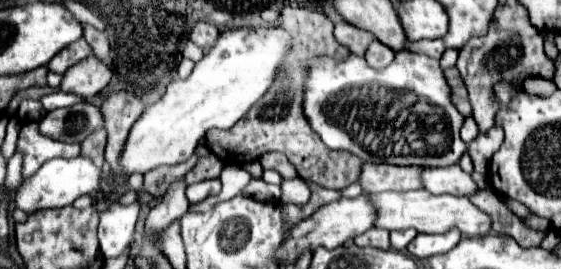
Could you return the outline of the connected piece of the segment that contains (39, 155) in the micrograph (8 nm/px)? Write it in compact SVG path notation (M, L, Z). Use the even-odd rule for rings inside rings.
M24 121L20 127L16 149L22 153L22 175L30 177L34 175L48 159L54 157L78 157L80 145L68 145L58 143L56 139L50 139L38 131L38 121Z

